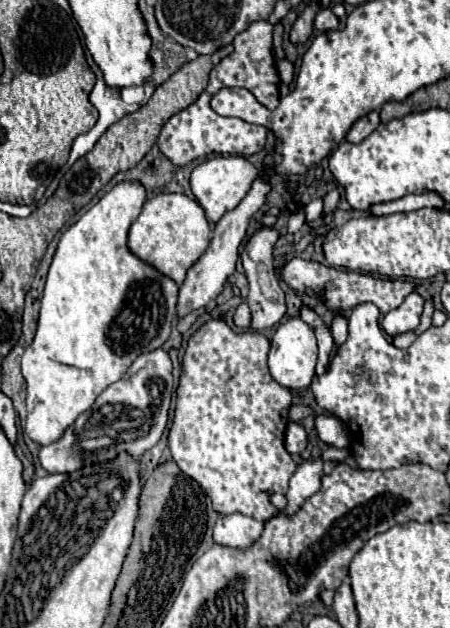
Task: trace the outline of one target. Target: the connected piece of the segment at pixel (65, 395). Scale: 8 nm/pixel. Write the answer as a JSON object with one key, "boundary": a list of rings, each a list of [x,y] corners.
{"boundary":[[[119,182],[59,238],[40,302],[37,334],[21,358],[21,370],[27,380],[25,430],[29,438],[41,446],[59,440],[65,428],[73,424],[83,410],[91,408],[95,398],[109,384],[117,382],[139,354],[161,348],[169,338],[179,286],[137,258],[127,246],[129,226],[137,220],[145,200],[147,192],[141,182]]]}

